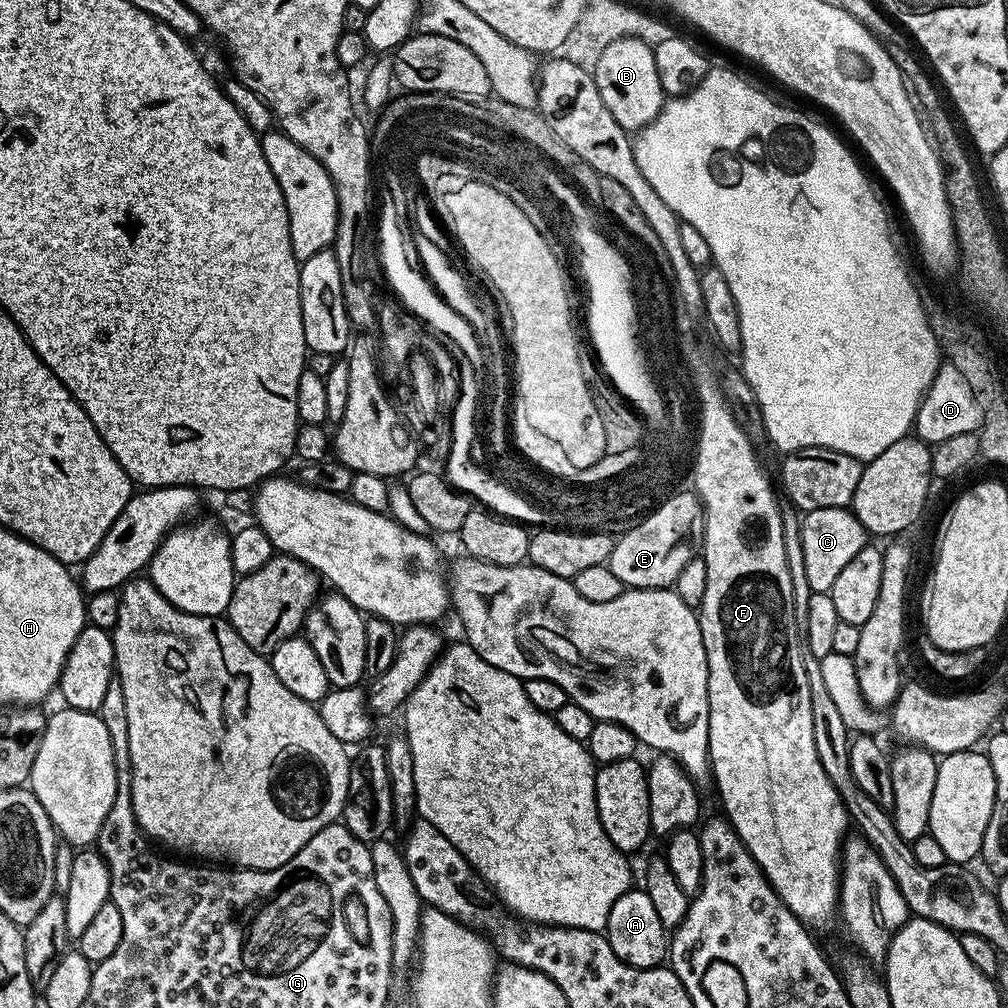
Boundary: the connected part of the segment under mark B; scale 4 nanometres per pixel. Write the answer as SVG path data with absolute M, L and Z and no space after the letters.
M620 36L602 50L595 79L602 101L618 126L629 134L639 133L640 129L645 128L666 103L662 82L658 82L654 48L636 36Z

